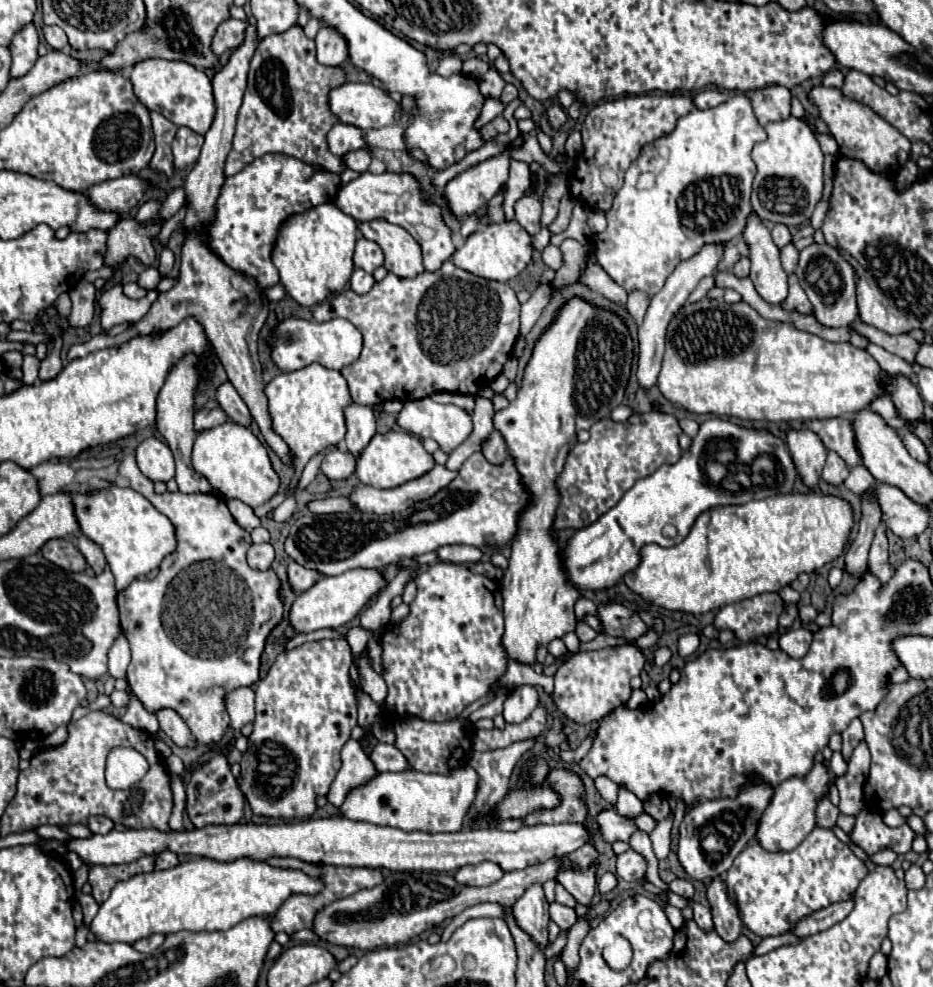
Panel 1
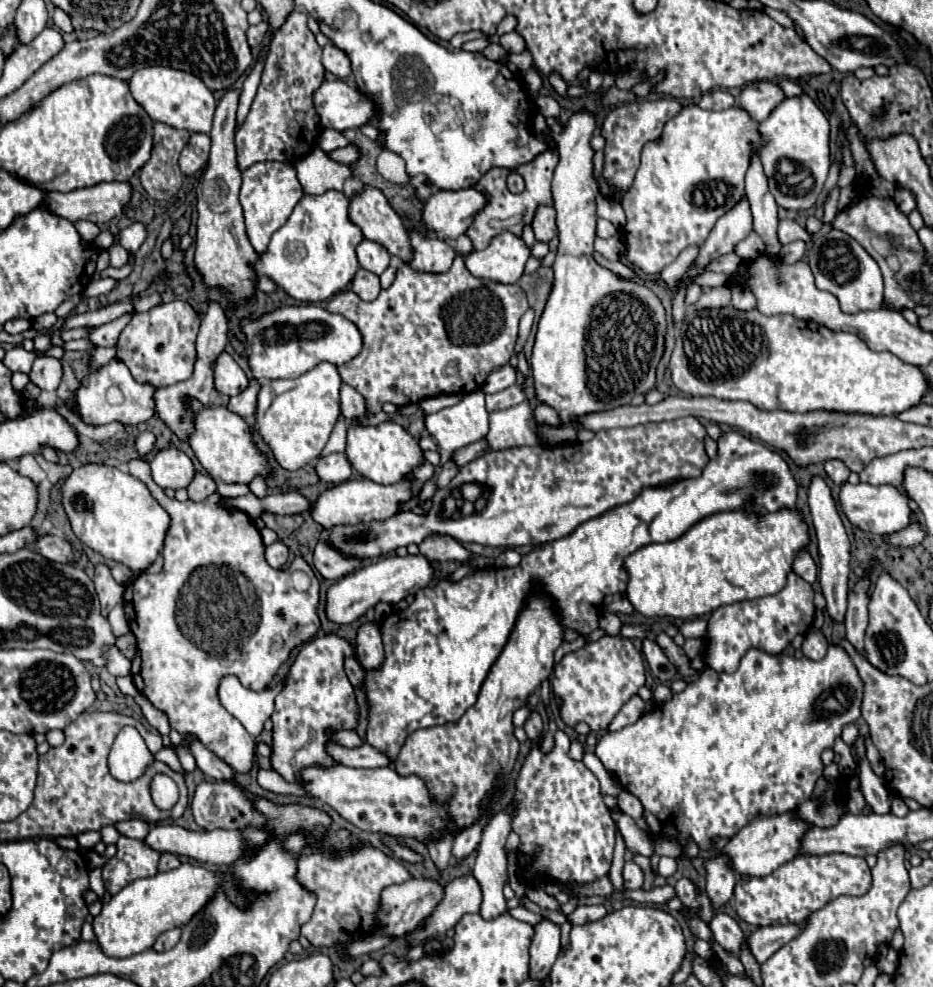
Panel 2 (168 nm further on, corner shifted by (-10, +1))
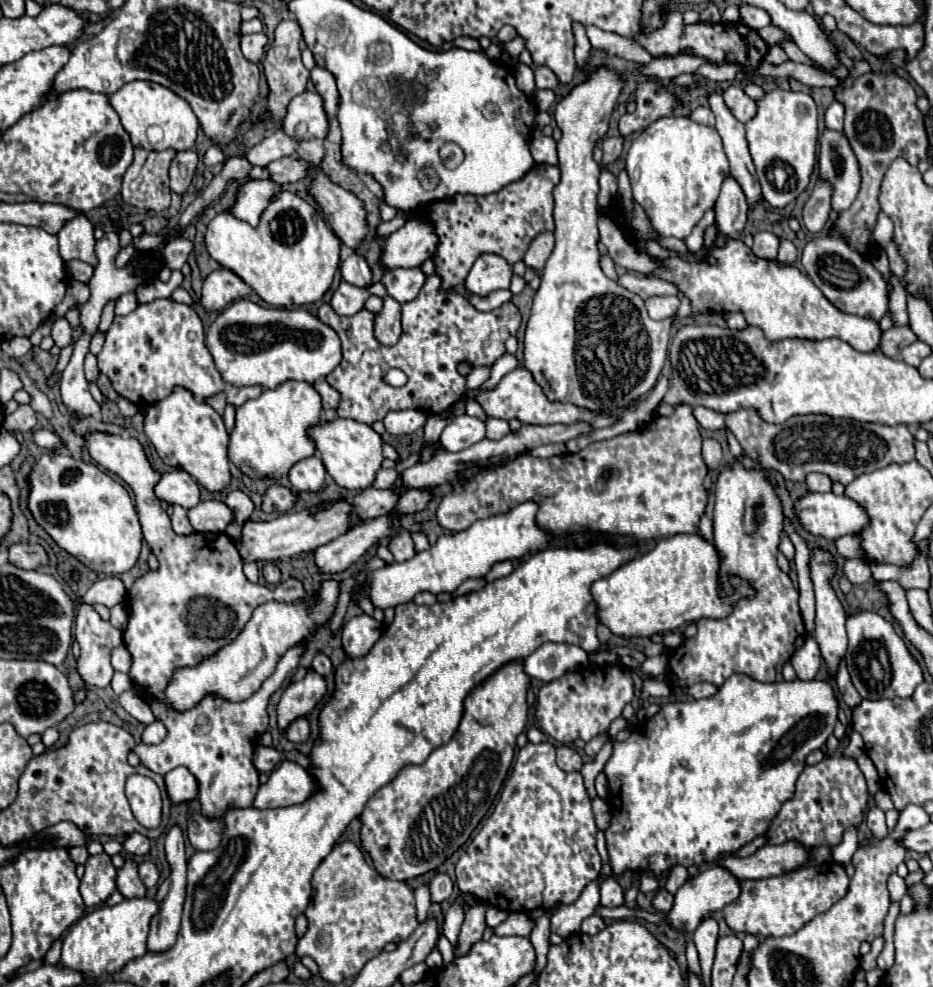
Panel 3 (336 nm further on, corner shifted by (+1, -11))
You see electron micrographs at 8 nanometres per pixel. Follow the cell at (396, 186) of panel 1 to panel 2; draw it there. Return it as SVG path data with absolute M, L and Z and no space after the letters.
M419 231L411 233L411 249L413 257L407 265L417 273L445 273L455 259L455 249L447 241L425 237Z

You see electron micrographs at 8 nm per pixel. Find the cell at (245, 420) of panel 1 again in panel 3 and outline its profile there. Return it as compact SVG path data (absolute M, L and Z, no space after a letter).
M170 299L138 305L126 317L116 317L108 329L106 343L98 353L98 369L110 377L118 395L138 407L148 407L166 399L174 387L188 389L196 399L210 399L226 389L222 373L204 345L200 317L188 307Z

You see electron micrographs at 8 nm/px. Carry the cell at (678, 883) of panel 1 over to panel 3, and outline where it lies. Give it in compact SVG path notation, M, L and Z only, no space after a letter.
M664 889L654 897L654 907L656 907L658 911L668 913L672 905L674 905L674 897L672 897L668 891L664 891Z

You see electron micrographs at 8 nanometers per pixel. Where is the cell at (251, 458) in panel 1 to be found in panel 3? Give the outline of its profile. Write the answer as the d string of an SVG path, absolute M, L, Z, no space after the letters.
M178 387L172 391L170 397L148 405L144 431L166 465L190 473L208 491L224 491L226 485L230 485L230 435L224 427L222 417L210 405L198 403L190 391Z

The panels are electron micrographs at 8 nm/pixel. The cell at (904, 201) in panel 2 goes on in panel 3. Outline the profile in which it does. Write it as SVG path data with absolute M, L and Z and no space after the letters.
M880 211L878 213L878 223L874 227L874 239L876 239L878 247L884 249L886 243L892 239L892 235L894 235L894 223L892 223L892 219L884 211Z

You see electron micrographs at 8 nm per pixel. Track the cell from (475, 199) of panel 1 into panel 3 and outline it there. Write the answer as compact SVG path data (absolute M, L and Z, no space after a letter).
M408 219L404 227L388 237L382 265L384 269L418 267L426 259L434 257L436 249L438 237L434 235L434 227L430 227L430 223L422 223L422 219Z

